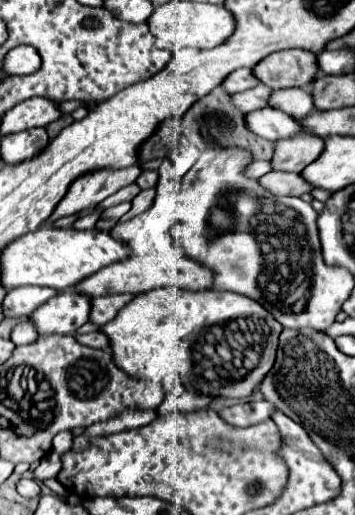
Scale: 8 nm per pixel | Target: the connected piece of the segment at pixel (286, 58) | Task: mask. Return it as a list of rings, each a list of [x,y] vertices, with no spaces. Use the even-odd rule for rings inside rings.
[[[303,49],[271,53],[253,67],[253,77],[271,89],[307,87],[315,75],[317,75],[315,55]]]

